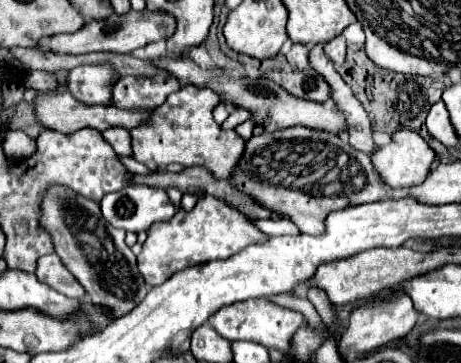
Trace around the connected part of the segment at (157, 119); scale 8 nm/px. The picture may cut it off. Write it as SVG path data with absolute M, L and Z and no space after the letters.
M183 85L179 91L171 93L147 121L131 129L133 159L143 163L149 171L165 171L169 163L179 163L183 167L201 165L219 179L229 177L243 153L245 139L241 139L235 131L221 129L221 125L215 123L213 109L219 101L219 95L207 87Z

